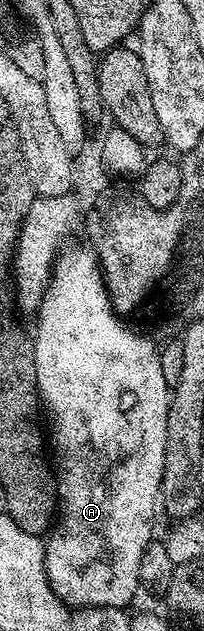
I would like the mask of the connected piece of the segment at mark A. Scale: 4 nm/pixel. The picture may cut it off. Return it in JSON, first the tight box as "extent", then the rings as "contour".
{"extent":[33,245,171,609],"contour":[[[83,245],[83,247],[71,247],[59,252],[59,257],[55,261],[54,267],[51,268],[51,280],[47,283],[47,288],[43,294],[43,299],[39,303],[37,318],[39,324],[35,327],[33,338],[35,341],[35,360],[37,361],[37,385],[39,386],[39,398],[42,406],[51,414],[51,431],[49,427],[49,447],[53,452],[53,471],[57,476],[57,522],[52,526],[49,534],[45,539],[45,546],[43,548],[43,568],[47,570],[47,579],[51,582],[51,588],[63,604],[68,608],[78,609],[80,607],[121,607],[126,608],[127,602],[134,597],[135,594],[140,594],[141,588],[139,586],[139,570],[141,569],[141,553],[145,553],[145,549],[152,543],[153,535],[151,535],[151,518],[155,515],[155,507],[157,511],[157,504],[160,502],[161,496],[159,493],[159,486],[161,485],[161,477],[163,476],[163,466],[165,465],[165,425],[169,421],[169,409],[171,408],[171,391],[168,388],[165,376],[161,374],[161,361],[159,360],[159,347],[156,344],[151,344],[149,340],[143,335],[138,335],[131,327],[126,327],[124,320],[116,315],[114,307],[111,306],[111,297],[107,294],[107,285],[103,281],[103,272],[99,269],[99,260],[95,257],[95,252],[91,250],[90,246]]]}

